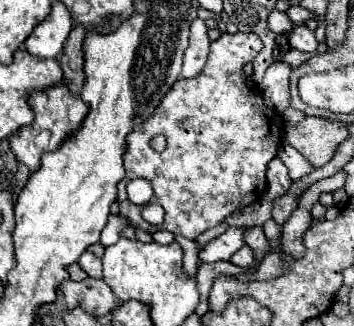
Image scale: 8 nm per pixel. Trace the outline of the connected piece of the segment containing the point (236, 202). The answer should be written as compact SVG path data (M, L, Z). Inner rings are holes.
M223 32L219 40L211 42L209 60L203 72L191 80L177 80L167 96L161 98L157 112L149 116L149 120L141 122L135 130L127 136L127 152L125 160L125 178L117 184L117 204L119 214L129 220L131 226L141 228L153 234L153 224L141 218L141 210L147 204L161 204L165 208L165 222L161 224L163 230L169 230L177 236L185 236L195 240L207 228L221 224L229 214L241 210L253 202L257 202L265 192L265 168L269 160L277 156L281 146L281 118L275 110L267 108L263 103L262 94L258 86L247 80L243 66L253 60L261 52L263 44L257 34L227 34ZM153 134L163 134L167 138L165 152L153 152L149 142ZM135 178L147 178L153 184L153 198L147 204L131 204L125 192L125 186Z

